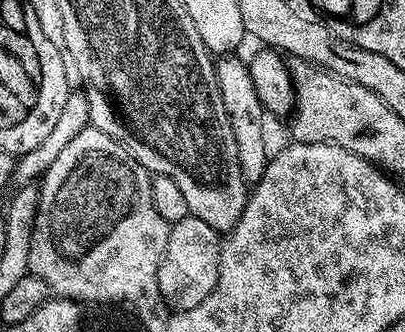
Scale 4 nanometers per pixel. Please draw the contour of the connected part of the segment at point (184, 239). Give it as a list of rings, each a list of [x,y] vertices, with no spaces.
[[[188,216],[172,225],[169,244],[165,248],[157,272],[157,284],[161,288],[161,296],[172,311],[197,308],[197,304],[201,304],[201,300],[205,300],[205,296],[213,292],[219,275],[220,249],[220,231],[209,228],[205,220]]]

